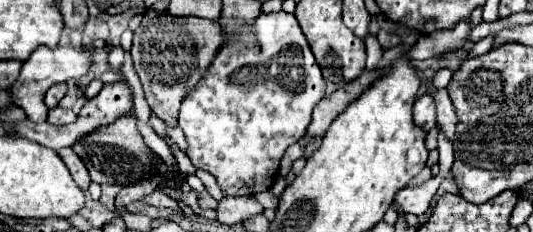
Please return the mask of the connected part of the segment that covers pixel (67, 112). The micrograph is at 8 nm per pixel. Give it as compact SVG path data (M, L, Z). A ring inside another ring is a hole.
M53 107L47 113L47 121L51 125L67 125L67 123L73 123L75 119L77 115L71 109L63 109L63 107Z

